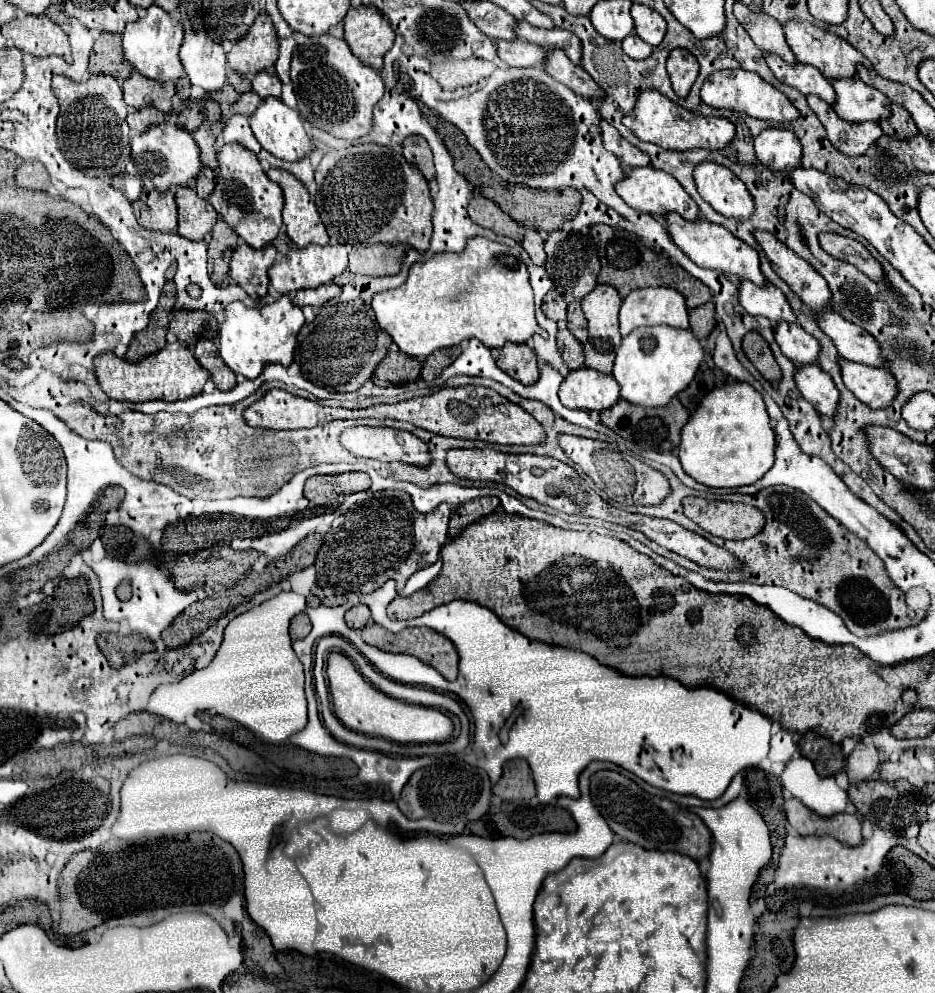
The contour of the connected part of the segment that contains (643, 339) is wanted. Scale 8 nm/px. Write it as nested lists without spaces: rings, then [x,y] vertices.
[[[668,325],[640,327],[632,335],[622,339],[622,345],[614,361],[614,379],[620,385],[620,395],[634,405],[642,407],[664,407],[684,391],[694,379],[700,363],[704,359],[704,349],[692,331],[674,329]]]

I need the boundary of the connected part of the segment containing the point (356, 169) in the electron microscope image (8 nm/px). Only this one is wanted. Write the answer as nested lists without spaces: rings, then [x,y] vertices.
[[[374,143],[352,145],[348,149],[330,151],[322,157],[316,169],[316,185],[318,185],[318,193],[314,197],[314,203],[318,207],[320,219],[326,225],[332,243],[352,245],[352,247],[376,245],[376,243],[388,243],[388,245],[404,243],[420,253],[426,253],[432,237],[434,203],[428,193],[428,181],[414,165],[410,165],[404,159],[404,155]]]

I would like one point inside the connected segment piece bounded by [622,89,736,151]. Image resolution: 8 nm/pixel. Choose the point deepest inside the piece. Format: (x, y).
(655, 118)

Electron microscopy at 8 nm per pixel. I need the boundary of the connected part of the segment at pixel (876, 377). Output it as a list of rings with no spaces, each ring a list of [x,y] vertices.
[[[838,359],[844,385],[868,407],[884,409],[896,395],[896,379],[880,367],[868,367],[864,363],[852,363]]]

